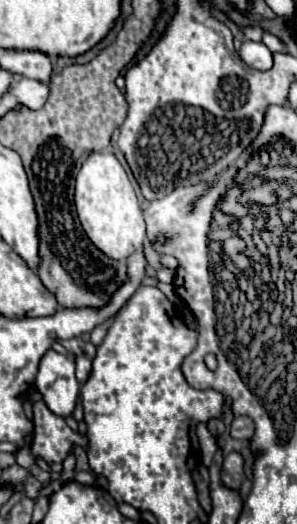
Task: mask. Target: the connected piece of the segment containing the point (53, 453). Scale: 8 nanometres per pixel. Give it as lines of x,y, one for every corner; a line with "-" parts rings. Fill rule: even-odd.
38,401
34,405
34,441
32,441
32,453
36,457
44,457
48,463
62,463
72,447
72,429
66,425
64,417
54,415
44,401

